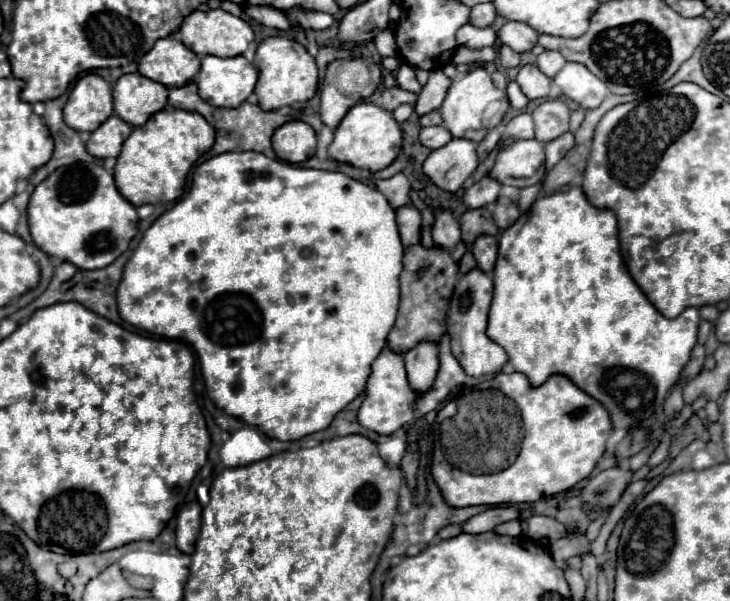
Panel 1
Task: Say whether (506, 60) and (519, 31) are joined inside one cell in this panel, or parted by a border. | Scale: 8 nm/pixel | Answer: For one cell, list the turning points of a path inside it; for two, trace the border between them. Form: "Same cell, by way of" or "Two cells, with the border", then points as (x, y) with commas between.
Two cells, with the border (499, 44), (509, 45), (515, 52), (518, 52), (522, 55)

